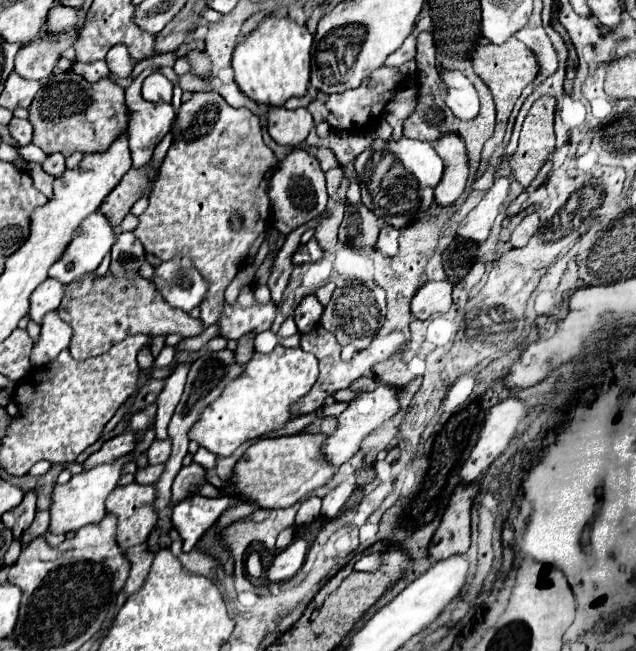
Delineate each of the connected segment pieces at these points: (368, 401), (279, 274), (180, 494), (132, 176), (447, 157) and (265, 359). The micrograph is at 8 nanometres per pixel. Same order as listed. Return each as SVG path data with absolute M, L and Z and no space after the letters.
M381 384L373 392L357 392L355 398L349 402L347 410L343 414L339 414L339 418L337 418L337 430L331 436L327 436L325 444L321 446L321 452L325 454L325 460L331 466L341 466L343 462L347 462L359 450L361 440L369 432L373 432L375 428L379 428L385 420L393 418L397 414L397 410L399 410L399 398L397 398L397 390L391 388L391 386Z
M315 218L309 226L301 226L301 228L293 230L293 232L287 236L287 242L283 244L281 252L277 254L277 258L275 258L275 262L273 262L271 276L269 276L269 290L271 290L271 300L273 300L273 302L279 302L279 300L281 300L283 290L285 290L285 286L287 286L287 282L289 282L289 276L291 276L291 272L293 272L291 254L297 250L301 234L303 234L307 228L315 228L319 220L321 220L321 218Z
M191 462L189 466L183 466L179 470L179 474L175 476L175 482L173 482L173 502L169 508L173 508L177 502L189 498L191 496L189 488L193 484L201 484L201 482L205 482L205 468L201 468L195 462Z
M147 166L145 168L131 168L125 178L117 184L117 188L103 200L99 212L111 222L113 228L119 228L123 218L129 214L131 206L137 198L147 192Z
M443 134L433 142L433 148L445 162L441 182L435 188L435 200L441 206L451 206L463 194L469 176L465 144L457 134Z
M275 346L273 352L269 352L269 354L255 352L251 356L251 360L245 364L245 370L237 376L237 380L229 382L225 386L225 390L221 392L221 396L203 410L203 414L193 424L193 428L189 430L187 436L189 436L189 440L195 440L199 446L207 448L209 452L213 452L217 456L231 456L243 442L257 440L265 432L287 424L291 420L291 412L289 412L291 404L295 400L299 400L301 396L305 396L311 390L311 386L315 384L315 380L317 380L317 358L313 354L303 352L301 348Z

